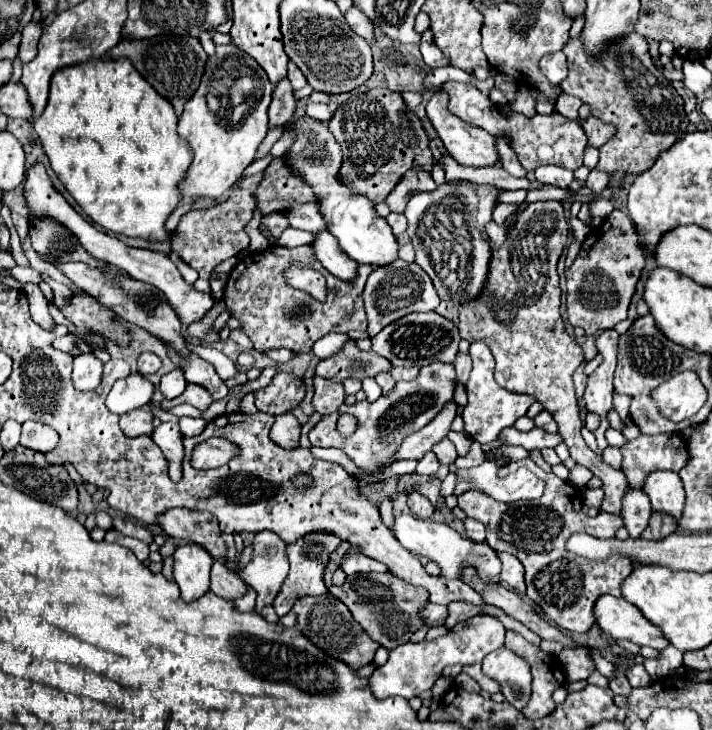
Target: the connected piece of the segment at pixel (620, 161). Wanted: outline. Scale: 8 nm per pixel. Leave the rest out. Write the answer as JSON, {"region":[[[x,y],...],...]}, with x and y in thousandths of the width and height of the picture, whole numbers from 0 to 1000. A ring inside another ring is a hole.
{"region":[[[885,47],[874,55],[865,55],[848,68],[846,79],[840,82],[826,79],[815,52],[798,55],[798,60],[792,63],[792,74],[798,77],[801,101],[787,115],[789,123],[795,129],[812,132],[820,142],[826,142],[831,159],[868,175],[865,189],[854,192],[843,203],[843,222],[837,227],[840,233],[860,238],[860,249],[854,258],[865,263],[868,249],[876,241],[910,233],[930,205],[961,186],[966,175],[961,137],[924,99],[910,71],[910,58],[899,47]]]}

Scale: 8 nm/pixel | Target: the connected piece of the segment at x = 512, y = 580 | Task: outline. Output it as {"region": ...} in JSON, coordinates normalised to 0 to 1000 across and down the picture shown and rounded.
{"region":[[[699,759],[699,764],[705,767],[705,784],[702,784],[702,795],[705,800],[716,803],[719,808],[739,814],[739,800],[736,800],[736,775],[730,773],[730,767],[719,759]]]}

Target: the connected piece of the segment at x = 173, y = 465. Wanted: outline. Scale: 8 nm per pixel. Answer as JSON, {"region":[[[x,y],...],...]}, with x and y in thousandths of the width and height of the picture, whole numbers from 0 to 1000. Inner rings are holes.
{"region":[[[244,578],[225,581],[216,589],[213,603],[225,611],[225,616],[230,619],[230,625],[236,630],[236,649],[239,649],[242,660],[253,660],[253,655],[256,655],[256,630],[258,630],[258,608],[256,608],[253,584],[244,581]]]}

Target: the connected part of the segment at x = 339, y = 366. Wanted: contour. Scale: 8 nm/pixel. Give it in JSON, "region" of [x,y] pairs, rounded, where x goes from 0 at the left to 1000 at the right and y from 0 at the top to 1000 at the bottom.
{"region":[[[489,466],[480,479],[458,493],[452,493],[444,504],[444,512],[469,523],[483,523],[486,518],[525,518],[534,510],[548,510],[551,499],[531,488],[525,479],[506,479],[497,466]]]}

